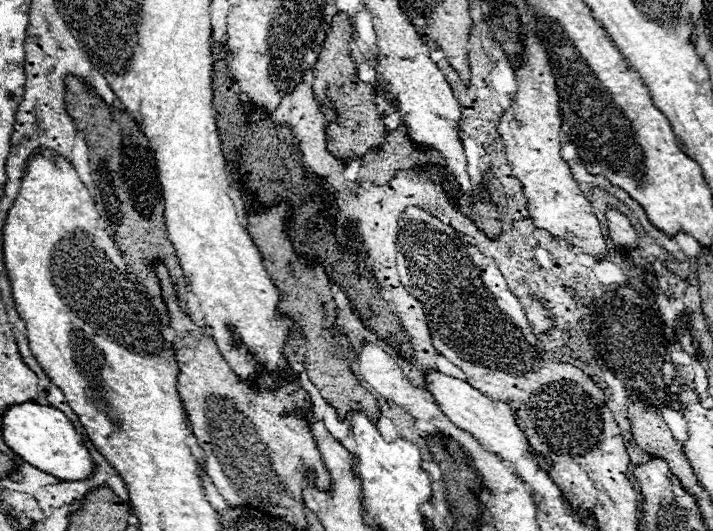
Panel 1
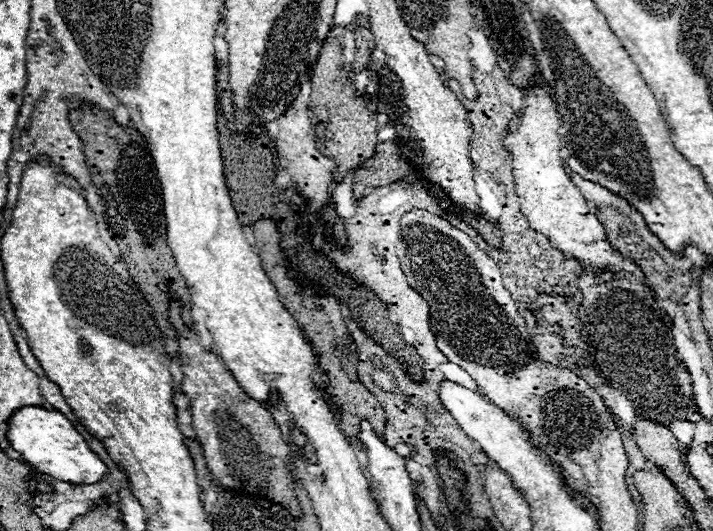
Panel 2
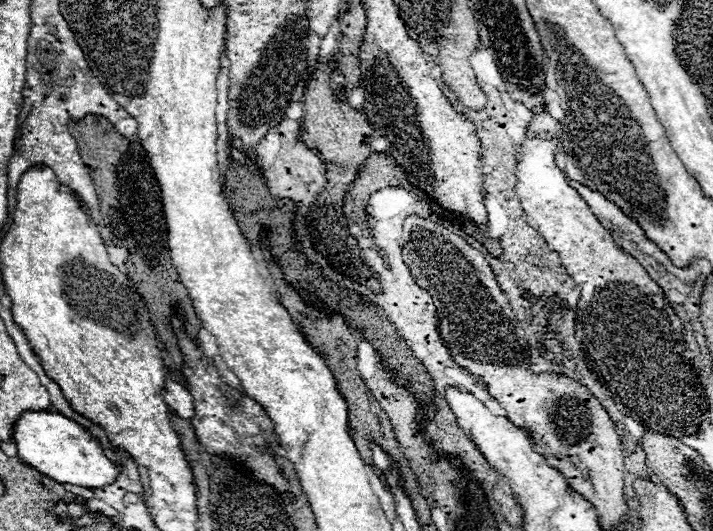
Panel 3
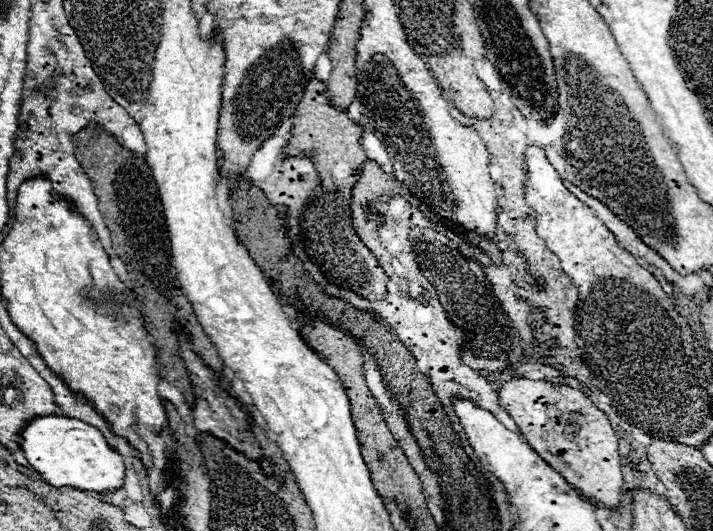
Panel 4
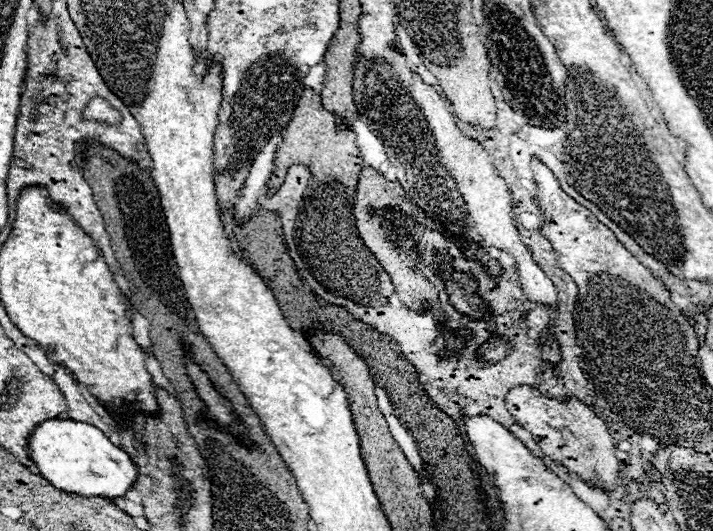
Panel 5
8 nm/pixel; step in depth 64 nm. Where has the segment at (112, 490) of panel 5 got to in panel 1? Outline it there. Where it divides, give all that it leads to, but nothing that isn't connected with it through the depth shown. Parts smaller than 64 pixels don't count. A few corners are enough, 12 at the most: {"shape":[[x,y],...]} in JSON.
{"shape":[[36,402],[2,414],[24,462],[60,480],[92,474],[64,412]]}

